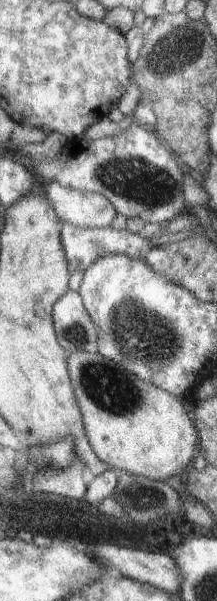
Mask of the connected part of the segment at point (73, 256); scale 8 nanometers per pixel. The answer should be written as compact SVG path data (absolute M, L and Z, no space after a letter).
M64 223L61 226L61 241L71 274L76 270L84 272L97 258L105 254L123 254L133 259L143 259L153 247L149 238L144 238L128 229L117 230L110 226L79 227L70 223Z

